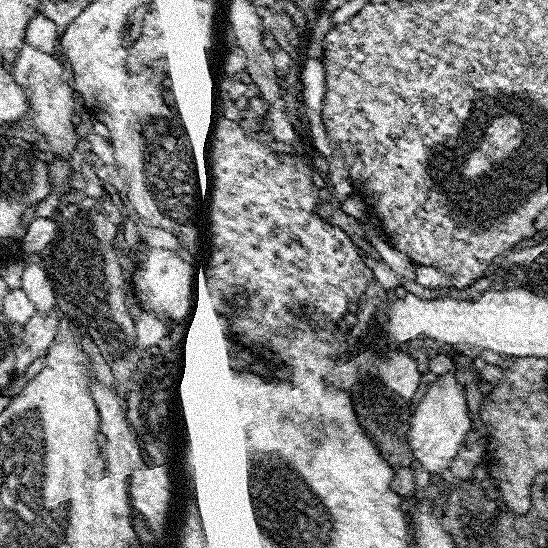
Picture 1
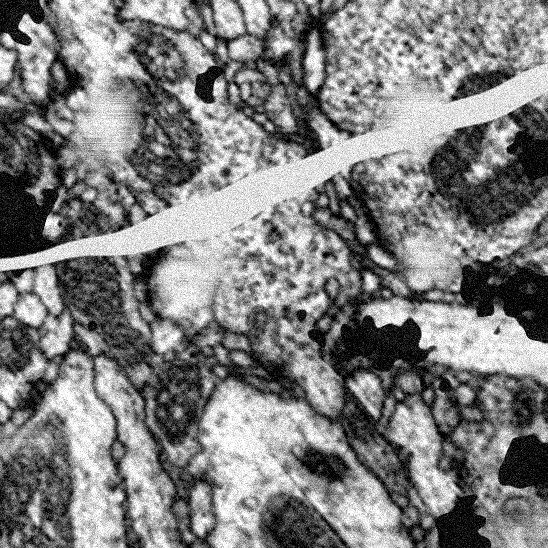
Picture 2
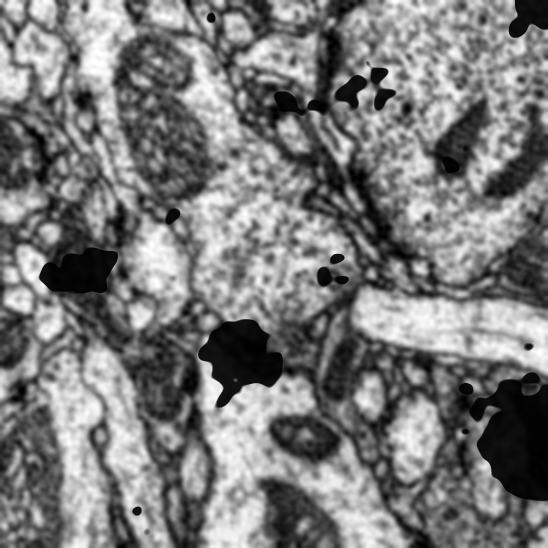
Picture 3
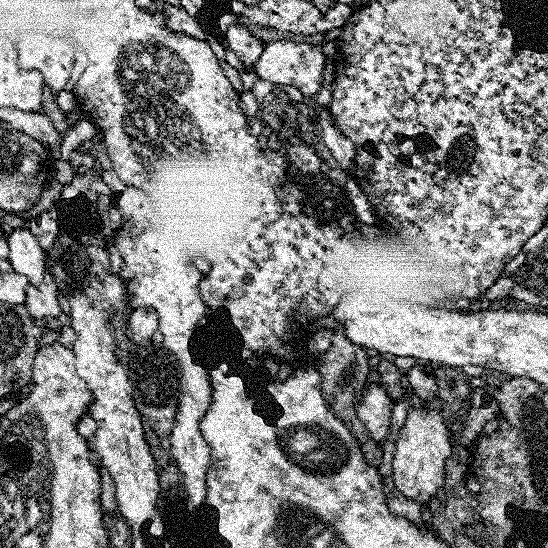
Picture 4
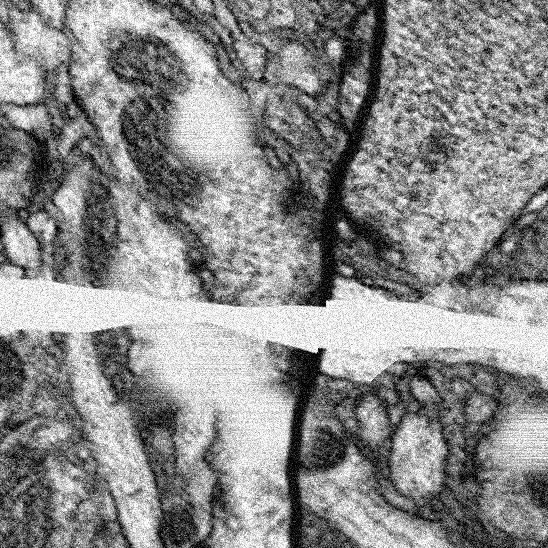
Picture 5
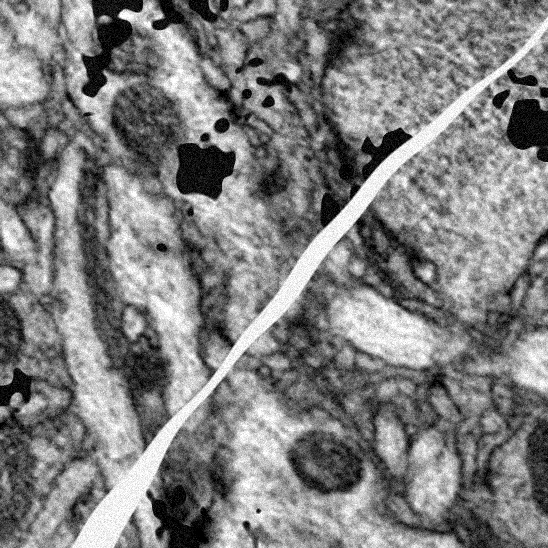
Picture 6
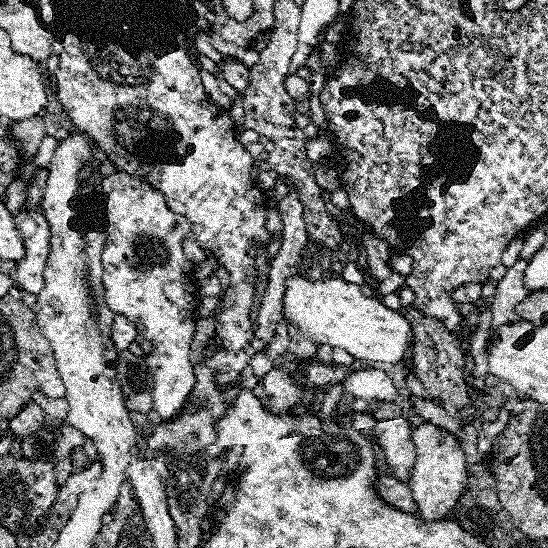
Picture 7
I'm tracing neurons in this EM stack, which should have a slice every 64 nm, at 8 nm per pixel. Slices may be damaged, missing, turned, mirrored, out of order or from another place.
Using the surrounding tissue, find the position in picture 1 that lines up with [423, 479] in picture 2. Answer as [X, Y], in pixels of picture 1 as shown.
[422, 437]

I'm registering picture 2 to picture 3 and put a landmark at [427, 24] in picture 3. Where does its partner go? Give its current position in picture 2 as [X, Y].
[417, 16]

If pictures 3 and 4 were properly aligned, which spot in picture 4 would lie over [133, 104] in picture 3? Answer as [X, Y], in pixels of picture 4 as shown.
[139, 112]

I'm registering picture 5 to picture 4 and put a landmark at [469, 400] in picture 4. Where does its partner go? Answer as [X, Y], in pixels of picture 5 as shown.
[466, 399]

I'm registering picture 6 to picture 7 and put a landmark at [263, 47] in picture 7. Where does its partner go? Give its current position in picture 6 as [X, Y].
[261, 31]

